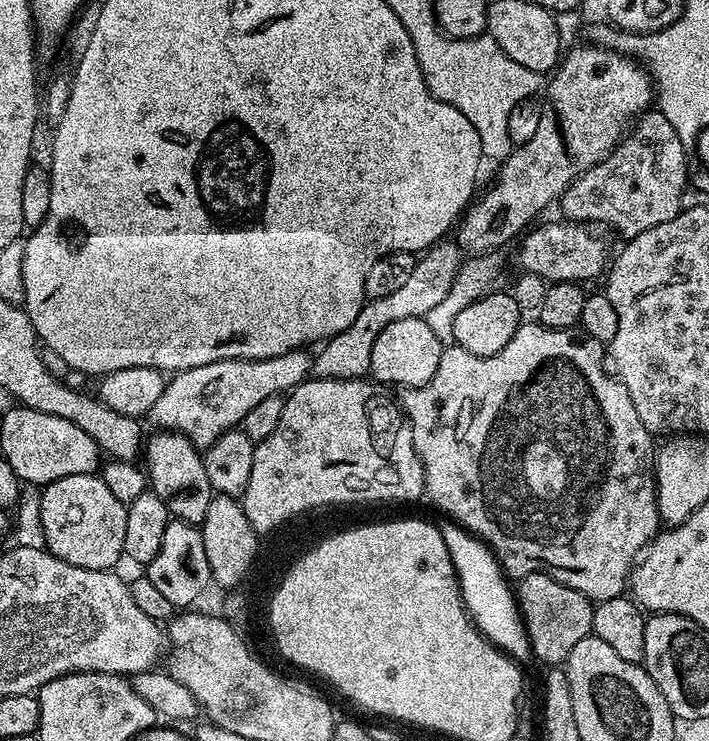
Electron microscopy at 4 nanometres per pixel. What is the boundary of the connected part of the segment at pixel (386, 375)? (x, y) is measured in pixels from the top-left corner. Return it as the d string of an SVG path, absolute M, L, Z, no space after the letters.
M402 318L402 322L390 322L390 326L378 334L374 350L370 353L371 379L385 386L397 384L400 390L422 386L434 378L434 370L438 370L444 349L438 334L430 330L423 318Z

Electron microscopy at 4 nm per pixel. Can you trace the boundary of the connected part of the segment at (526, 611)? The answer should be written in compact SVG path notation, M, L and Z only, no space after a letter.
M526 574L519 577L517 584L514 593L525 632L529 635L531 655L540 659L544 666L563 665L570 650L574 650L582 638L592 635L593 601L587 600L578 590L550 578L550 574Z

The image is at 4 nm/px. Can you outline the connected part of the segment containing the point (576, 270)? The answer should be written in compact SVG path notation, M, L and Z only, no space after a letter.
M575 222L564 224L544 224L541 228L533 227L528 237L520 244L520 264L532 276L541 276L544 282L570 280L585 282L603 273L608 252L604 249L604 240L595 236L591 227Z

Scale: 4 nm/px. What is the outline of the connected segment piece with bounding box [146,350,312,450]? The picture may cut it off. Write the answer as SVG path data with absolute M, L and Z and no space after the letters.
M307 351L287 352L265 360L219 360L175 373L150 406L146 420L156 430L179 432L201 450L207 450L224 432L243 425L246 414L265 398L287 394L309 377L312 356Z

